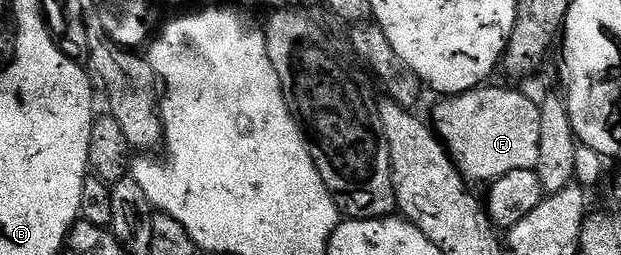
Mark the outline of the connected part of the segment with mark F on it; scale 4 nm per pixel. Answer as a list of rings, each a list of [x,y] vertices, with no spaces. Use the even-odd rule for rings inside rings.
[[[483,85],[473,87],[459,95],[443,98],[442,103],[434,107],[433,130],[450,153],[450,158],[458,167],[462,178],[467,181],[475,179],[478,183],[489,185],[495,179],[508,173],[516,173],[520,169],[535,170],[540,157],[540,113],[541,106],[535,100],[524,97],[521,90],[509,91],[506,87],[490,87]]]

